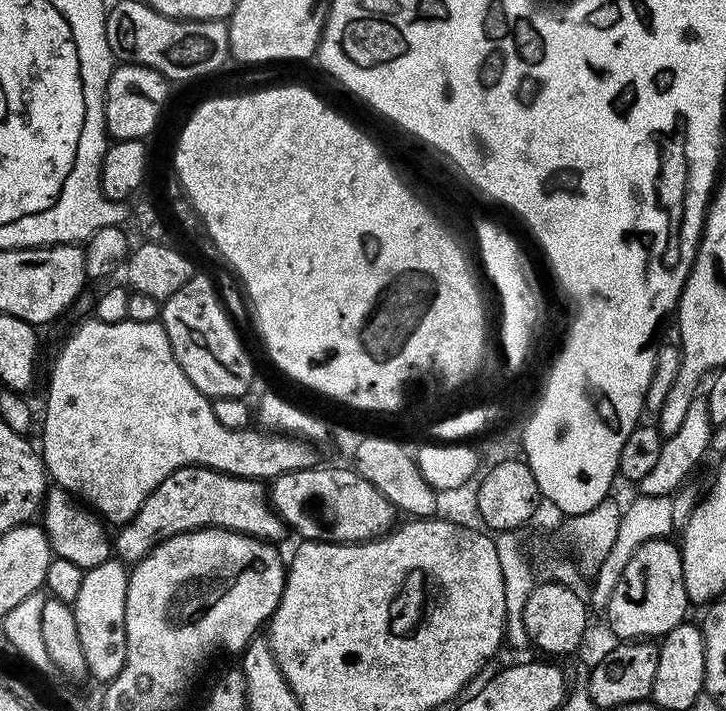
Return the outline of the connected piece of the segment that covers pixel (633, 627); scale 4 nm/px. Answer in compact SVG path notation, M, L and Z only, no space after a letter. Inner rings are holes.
M653 538L644 541L643 544L633 550L632 556L626 562L626 566L620 575L620 581L616 584L614 594L610 594L610 602L606 609L608 624L612 627L612 632L620 642L630 640L650 640L668 636L672 630L685 623L684 616L690 609L690 601L686 594L686 582L684 581L684 571L682 570L682 558L679 547L668 538Z

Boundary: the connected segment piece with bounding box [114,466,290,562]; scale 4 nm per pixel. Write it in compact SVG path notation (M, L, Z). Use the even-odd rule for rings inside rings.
M179 468L170 474L151 492L142 502L138 514L119 529L114 536L114 552L121 561L135 562L143 556L150 555L160 543L169 540L183 532L194 532L197 528L229 528L232 532L241 532L247 536L256 536L259 540L269 542L281 542L290 536L290 529L279 516L276 515L271 503L270 492L261 481L231 476L225 472L219 472L213 468Z

